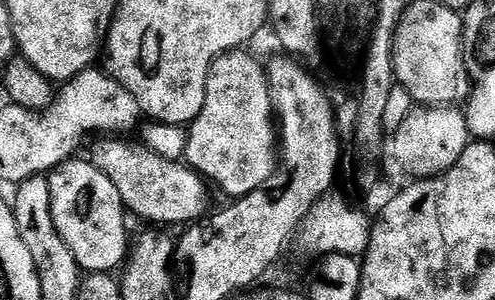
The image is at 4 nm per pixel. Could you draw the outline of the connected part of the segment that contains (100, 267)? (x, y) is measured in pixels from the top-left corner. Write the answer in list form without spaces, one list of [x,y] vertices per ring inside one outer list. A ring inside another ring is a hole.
[[[72,157],[48,174],[50,203],[58,235],[69,245],[79,268],[88,274],[118,270],[128,258],[131,239],[127,237],[127,210],[113,181],[90,160]]]

